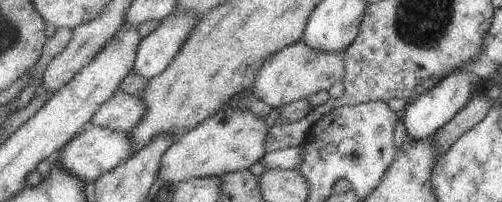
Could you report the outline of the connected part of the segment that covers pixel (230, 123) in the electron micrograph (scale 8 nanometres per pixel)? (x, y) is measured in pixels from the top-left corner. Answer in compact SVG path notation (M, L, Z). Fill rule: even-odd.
M217 111L195 128L185 132L164 153L160 160L158 177L163 185L176 185L192 178L222 176L234 173L260 161L265 154L265 138L269 128L264 118L258 118L253 111Z

